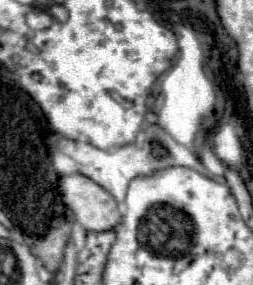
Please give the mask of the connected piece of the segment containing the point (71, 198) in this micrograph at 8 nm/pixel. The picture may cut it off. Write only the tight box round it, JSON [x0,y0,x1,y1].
[59,174,121,232]

